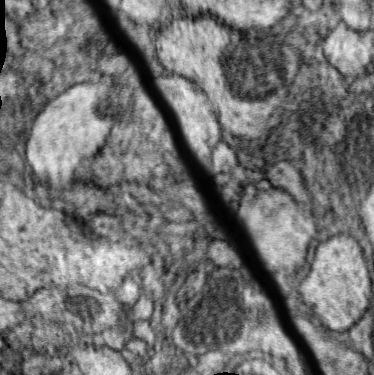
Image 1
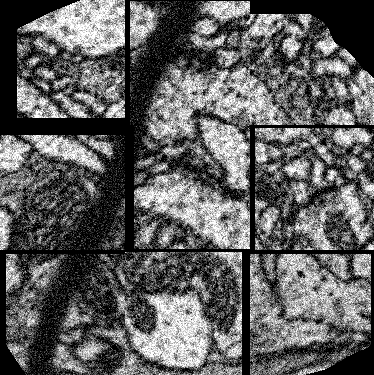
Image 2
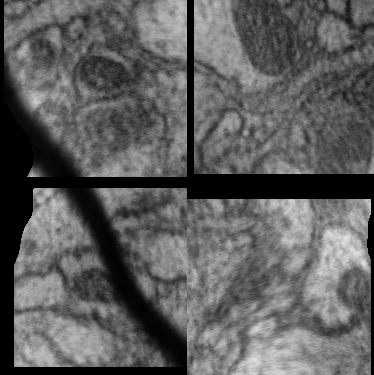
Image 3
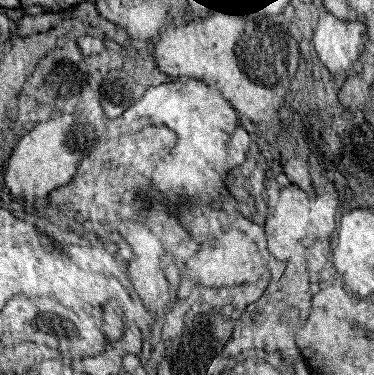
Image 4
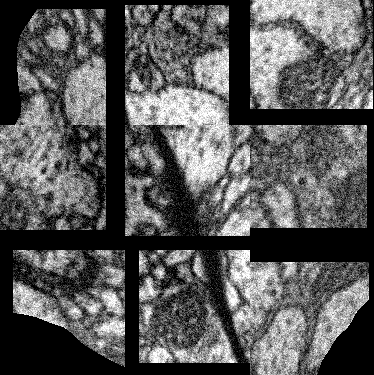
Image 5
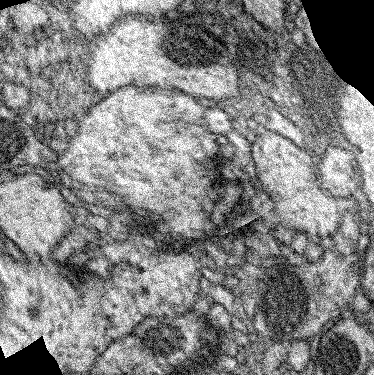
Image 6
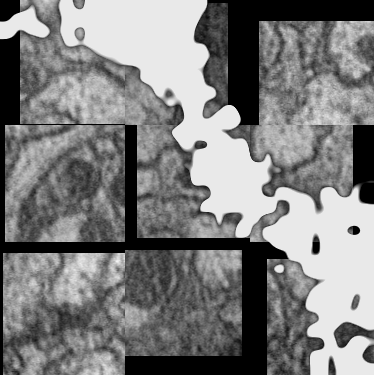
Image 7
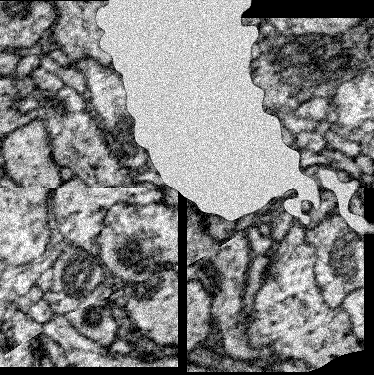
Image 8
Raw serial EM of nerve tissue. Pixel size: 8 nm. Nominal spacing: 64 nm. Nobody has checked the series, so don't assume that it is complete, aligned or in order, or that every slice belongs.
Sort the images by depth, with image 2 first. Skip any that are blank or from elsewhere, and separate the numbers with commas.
2, 3, 8, 7, 4, 1, 5, 6

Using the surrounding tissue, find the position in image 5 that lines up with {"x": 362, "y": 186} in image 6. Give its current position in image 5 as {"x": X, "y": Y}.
{"x": 257, "y": 340}

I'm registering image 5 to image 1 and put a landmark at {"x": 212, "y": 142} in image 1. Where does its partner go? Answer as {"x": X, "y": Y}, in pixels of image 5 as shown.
{"x": 238, "y": 138}

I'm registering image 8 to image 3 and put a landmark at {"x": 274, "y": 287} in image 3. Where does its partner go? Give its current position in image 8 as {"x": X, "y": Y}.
{"x": 21, "y": 67}

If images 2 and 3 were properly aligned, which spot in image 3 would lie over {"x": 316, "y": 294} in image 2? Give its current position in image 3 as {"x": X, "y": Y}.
{"x": 66, "y": 218}

